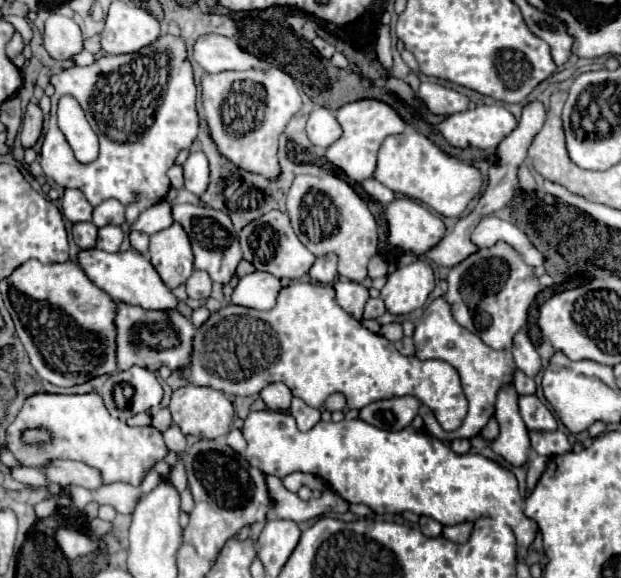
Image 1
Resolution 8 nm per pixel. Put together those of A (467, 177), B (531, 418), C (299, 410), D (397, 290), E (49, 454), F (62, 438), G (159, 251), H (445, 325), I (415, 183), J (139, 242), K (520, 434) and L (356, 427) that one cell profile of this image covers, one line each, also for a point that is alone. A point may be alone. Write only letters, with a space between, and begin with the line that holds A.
A I
B
C
D
E F
G
H
J
K
L

